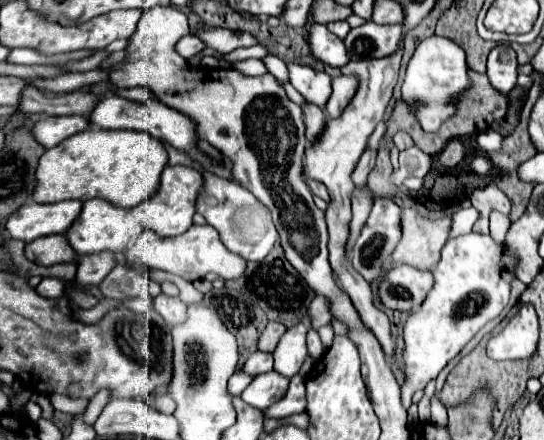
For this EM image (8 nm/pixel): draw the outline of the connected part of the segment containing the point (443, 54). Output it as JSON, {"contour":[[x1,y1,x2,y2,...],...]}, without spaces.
{"contour":[[431,35,417,45,417,49,407,65,407,73,405,73,401,91,403,91,403,99,409,103,413,103,413,101,425,103,417,111,417,119,425,131,437,131,439,125,455,113,453,101,457,99,457,95,461,95,469,87,467,71,469,71,469,67,465,63,465,51,459,45,455,45,453,41]]}

